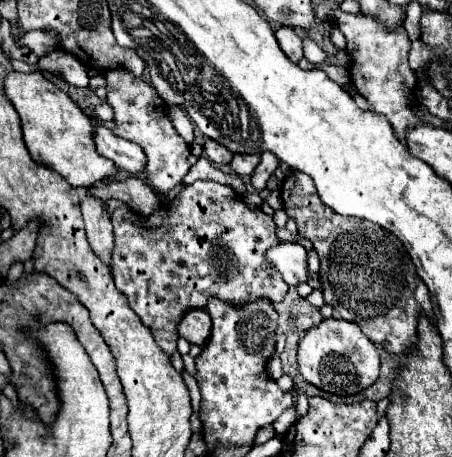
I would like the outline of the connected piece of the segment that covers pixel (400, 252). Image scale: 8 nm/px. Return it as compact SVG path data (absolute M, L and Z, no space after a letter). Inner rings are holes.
M292 170L282 188L280 196L288 218L298 224L298 234L308 238L320 256L322 294L324 302L334 308L334 316L358 324L388 354L406 354L418 342L418 318L428 316L434 322L434 312L430 292L418 278L404 244L378 224L332 212L320 202L312 178L304 172Z

